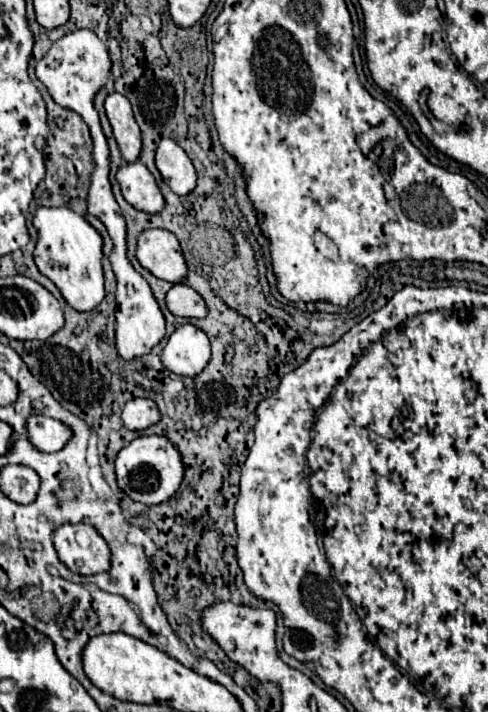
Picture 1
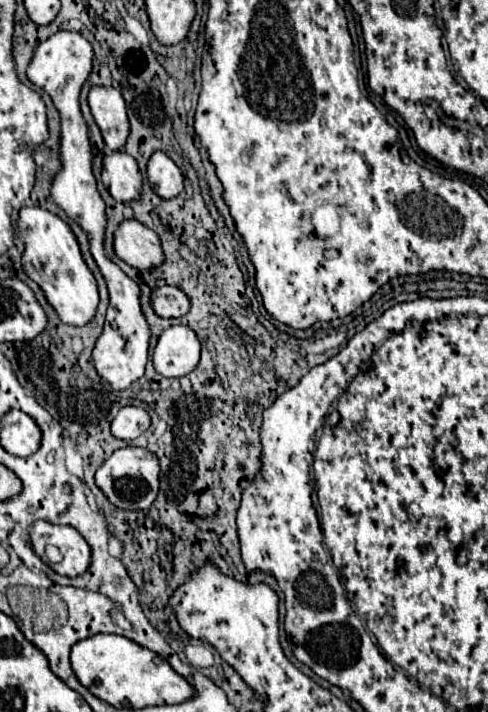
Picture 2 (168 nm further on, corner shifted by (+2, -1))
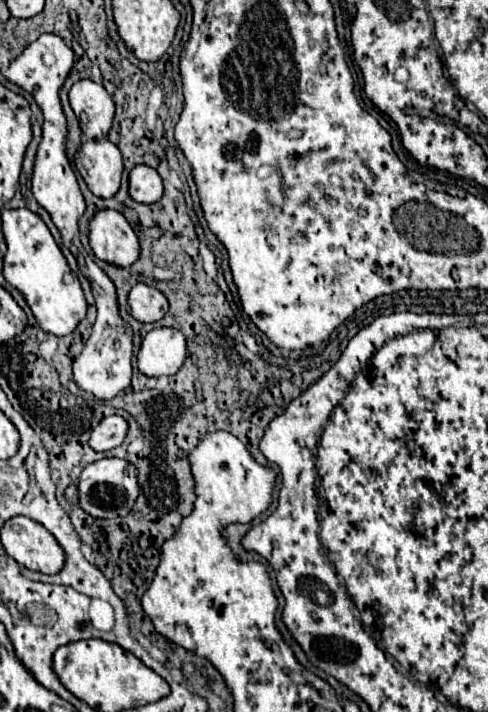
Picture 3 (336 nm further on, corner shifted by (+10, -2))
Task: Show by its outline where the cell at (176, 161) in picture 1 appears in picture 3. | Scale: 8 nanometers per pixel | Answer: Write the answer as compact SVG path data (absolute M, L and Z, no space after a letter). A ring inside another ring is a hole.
M138 164L130 172L130 196L142 204L154 204L164 196L164 182L154 172L154 168L146 168L146 164Z

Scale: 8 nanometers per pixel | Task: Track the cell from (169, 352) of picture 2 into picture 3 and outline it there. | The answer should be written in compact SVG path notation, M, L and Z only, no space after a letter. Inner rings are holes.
M176 328L150 330L138 352L138 370L146 376L172 376L186 360L186 338Z

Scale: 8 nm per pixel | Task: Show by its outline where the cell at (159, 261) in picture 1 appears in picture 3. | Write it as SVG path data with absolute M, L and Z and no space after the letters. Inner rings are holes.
M102 210L92 218L90 246L96 258L114 266L132 266L140 256L136 232L116 210Z

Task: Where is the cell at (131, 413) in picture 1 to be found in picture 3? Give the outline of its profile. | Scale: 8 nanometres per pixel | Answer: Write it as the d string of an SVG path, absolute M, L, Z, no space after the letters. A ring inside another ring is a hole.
M114 414L114 416L108 416L104 418L94 430L92 430L92 438L90 438L90 446L98 452L106 452L106 450L112 450L116 446L120 446L124 442L128 434L128 422Z

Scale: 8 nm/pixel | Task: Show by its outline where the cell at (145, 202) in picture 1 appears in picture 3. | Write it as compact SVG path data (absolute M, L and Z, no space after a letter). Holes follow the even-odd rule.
M88 140L76 152L76 168L94 196L112 198L122 182L122 154L108 140Z

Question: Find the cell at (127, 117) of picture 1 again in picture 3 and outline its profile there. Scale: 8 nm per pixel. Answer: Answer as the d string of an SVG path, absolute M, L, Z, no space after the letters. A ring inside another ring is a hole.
M80 80L70 88L70 106L88 140L106 138L114 122L114 100L102 84Z

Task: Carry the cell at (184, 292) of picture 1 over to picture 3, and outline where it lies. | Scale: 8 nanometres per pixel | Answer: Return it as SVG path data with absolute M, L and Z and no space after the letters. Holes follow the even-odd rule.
M136 284L128 296L130 314L140 322L158 322L168 312L168 300L158 288L148 284Z

